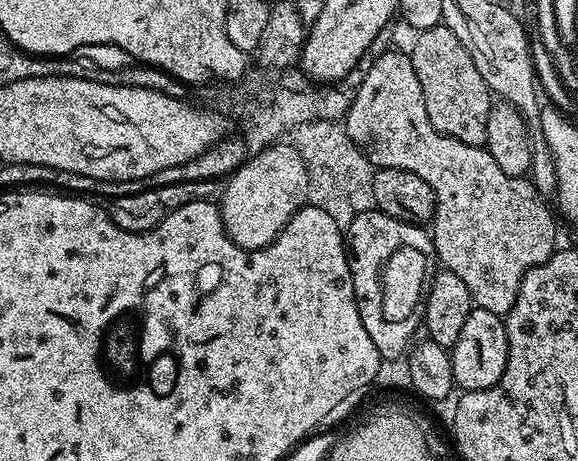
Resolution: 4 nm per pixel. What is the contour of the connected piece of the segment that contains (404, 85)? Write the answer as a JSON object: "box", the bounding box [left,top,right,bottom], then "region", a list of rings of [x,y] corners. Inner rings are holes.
{"box":[345,50,557,317],"region":[[[406,50],[403,51],[383,51],[368,66],[368,73],[361,82],[361,87],[357,91],[357,97],[353,98],[352,107],[348,109],[345,116],[345,126],[349,138],[363,151],[363,155],[372,163],[375,169],[380,167],[396,167],[397,169],[409,170],[417,173],[418,177],[429,185],[435,194],[435,215],[429,227],[429,234],[432,243],[435,245],[435,259],[438,260],[446,270],[457,273],[461,281],[465,281],[465,289],[469,289],[472,304],[481,309],[489,309],[489,313],[497,313],[504,317],[513,309],[513,301],[517,301],[517,293],[521,289],[521,281],[529,269],[541,265],[557,249],[555,243],[555,219],[551,216],[551,211],[547,208],[548,200],[539,194],[538,189],[532,185],[530,178],[522,175],[510,175],[504,173],[497,161],[487,152],[486,146],[474,147],[465,145],[445,133],[435,131],[429,121],[429,113],[425,113],[425,97],[421,93],[421,81],[417,81],[417,69],[413,69],[413,61]]]}

